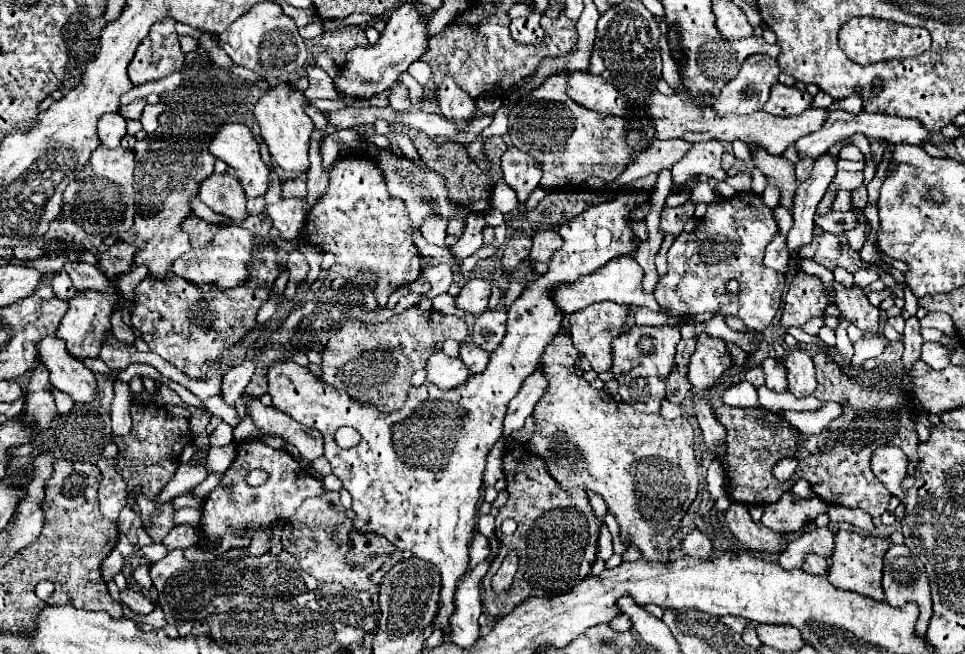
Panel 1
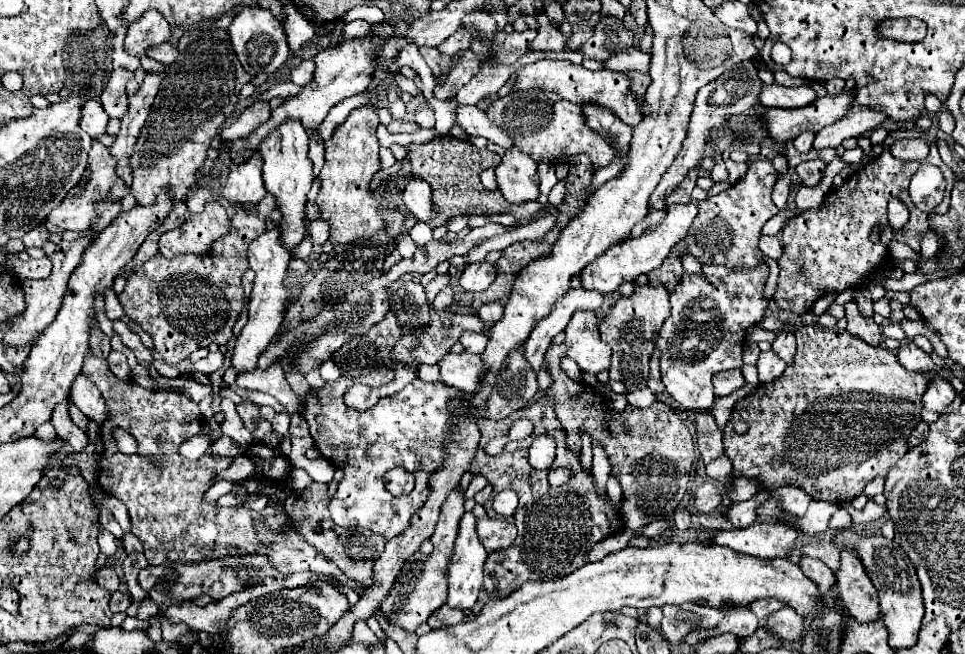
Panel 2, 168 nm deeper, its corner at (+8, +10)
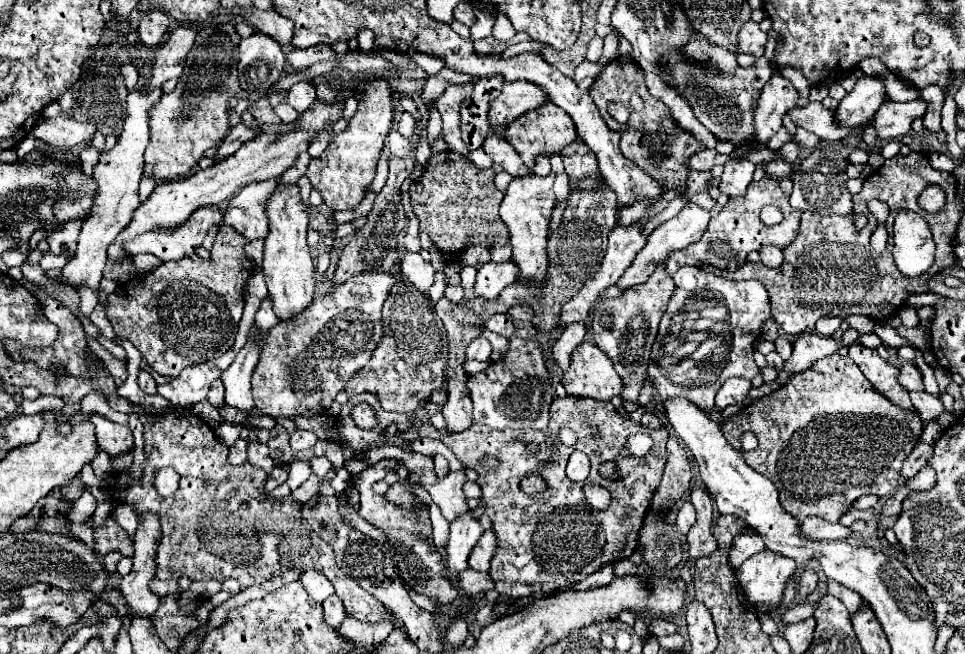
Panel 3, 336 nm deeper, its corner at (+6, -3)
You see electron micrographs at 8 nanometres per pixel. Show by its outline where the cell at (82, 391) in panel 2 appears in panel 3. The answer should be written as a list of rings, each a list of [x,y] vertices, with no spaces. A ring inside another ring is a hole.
[[[92,416],[92,422],[96,426],[96,436],[100,448],[108,456],[120,456],[120,454],[130,454],[134,450],[134,438],[132,430],[126,426],[120,426],[104,416]]]

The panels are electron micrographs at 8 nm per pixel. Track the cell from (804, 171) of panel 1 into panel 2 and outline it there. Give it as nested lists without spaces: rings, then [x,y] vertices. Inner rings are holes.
[[[806,131],[806,133],[798,135],[792,143],[794,143],[796,151],[800,151],[800,153],[808,153],[808,151],[812,149],[812,141],[814,141],[814,133],[812,133],[812,131]]]

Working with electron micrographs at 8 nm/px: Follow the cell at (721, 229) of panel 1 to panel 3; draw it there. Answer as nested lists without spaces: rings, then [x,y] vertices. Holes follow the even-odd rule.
[[[762,178],[760,182],[752,182],[744,196],[730,198],[730,202],[710,220],[708,230],[704,232],[704,236],[696,244],[692,244],[692,246],[688,246],[684,250],[672,252],[668,262],[666,262],[666,270],[668,270],[670,276],[674,276],[676,266],[684,266],[684,264],[700,266],[700,260],[704,260],[704,264],[712,264],[716,268],[738,270],[738,266],[742,262],[746,262],[746,256],[752,250],[760,250],[762,246],[768,246],[768,244],[778,246],[778,248],[786,248],[788,244],[792,244],[792,240],[798,234],[798,228],[800,228],[800,212],[794,210],[788,204],[788,196],[778,188],[776,180]],[[766,204],[778,206],[782,210],[782,214],[784,214],[784,220],[774,228],[768,228],[768,226],[764,226],[760,222],[760,210]]]

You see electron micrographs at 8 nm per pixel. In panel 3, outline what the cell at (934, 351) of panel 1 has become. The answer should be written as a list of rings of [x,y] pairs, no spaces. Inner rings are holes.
[[[904,362],[904,364],[900,366],[898,384],[900,384],[902,388],[906,388],[908,392],[912,392],[912,390],[916,390],[916,392],[924,390],[924,384],[922,384],[922,374],[916,370],[916,366],[914,366],[912,362]]]

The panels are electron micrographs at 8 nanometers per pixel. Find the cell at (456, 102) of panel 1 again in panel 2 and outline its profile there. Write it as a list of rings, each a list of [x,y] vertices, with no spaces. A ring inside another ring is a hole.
[[[450,99],[450,103],[456,105],[454,107],[456,123],[468,135],[482,135],[488,141],[494,141],[494,143],[498,143],[504,149],[512,147],[510,137],[504,131],[500,131],[500,127],[494,127],[494,123],[490,123],[490,119],[486,119],[486,113],[480,107],[476,107],[476,105],[462,105],[456,99]]]

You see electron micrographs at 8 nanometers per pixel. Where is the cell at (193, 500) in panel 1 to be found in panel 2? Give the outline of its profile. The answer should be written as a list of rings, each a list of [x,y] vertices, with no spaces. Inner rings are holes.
[[[238,455],[238,457],[234,457],[234,461],[230,463],[230,467],[228,469],[224,469],[224,471],[220,471],[214,479],[212,479],[212,483],[218,483],[218,481],[244,481],[244,479],[248,479],[248,477],[252,477],[254,475],[254,463],[248,459],[248,457],[244,457],[244,455]]]

